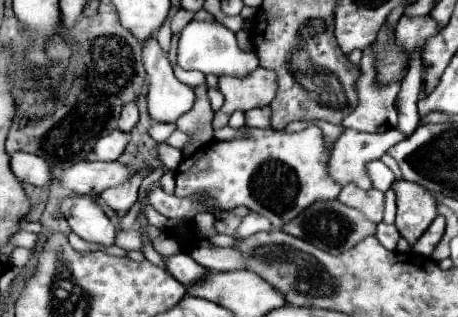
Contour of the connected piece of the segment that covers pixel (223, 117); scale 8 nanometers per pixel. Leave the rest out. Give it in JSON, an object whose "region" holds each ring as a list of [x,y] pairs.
{"region":[[[256,68],[254,72],[246,74],[246,76],[220,76],[220,82],[218,82],[222,94],[224,94],[224,106],[216,112],[214,116],[214,130],[216,128],[222,128],[228,124],[228,118],[232,116],[232,112],[236,110],[252,110],[252,108],[260,108],[260,106],[268,106],[274,96],[276,96],[276,72],[272,70],[264,70],[264,68]]]}

